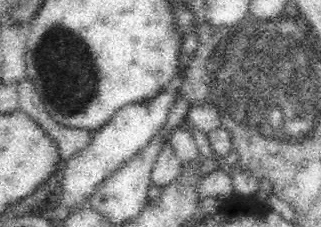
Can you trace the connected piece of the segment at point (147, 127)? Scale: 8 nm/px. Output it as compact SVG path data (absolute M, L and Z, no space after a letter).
M177 90L169 92L169 94L159 92L155 98L149 98L145 102L123 106L121 110L117 110L117 114L111 122L93 130L93 136L91 136L87 148L81 150L77 156L65 160L61 192L57 198L59 204L69 210L79 208L81 202L93 194L97 184L105 182L105 178L109 178L115 170L119 170L125 162L129 162L139 150L143 150L151 142L151 138L157 134L157 130L167 122L167 114L173 108L175 98L179 98L179 96L181 94Z

